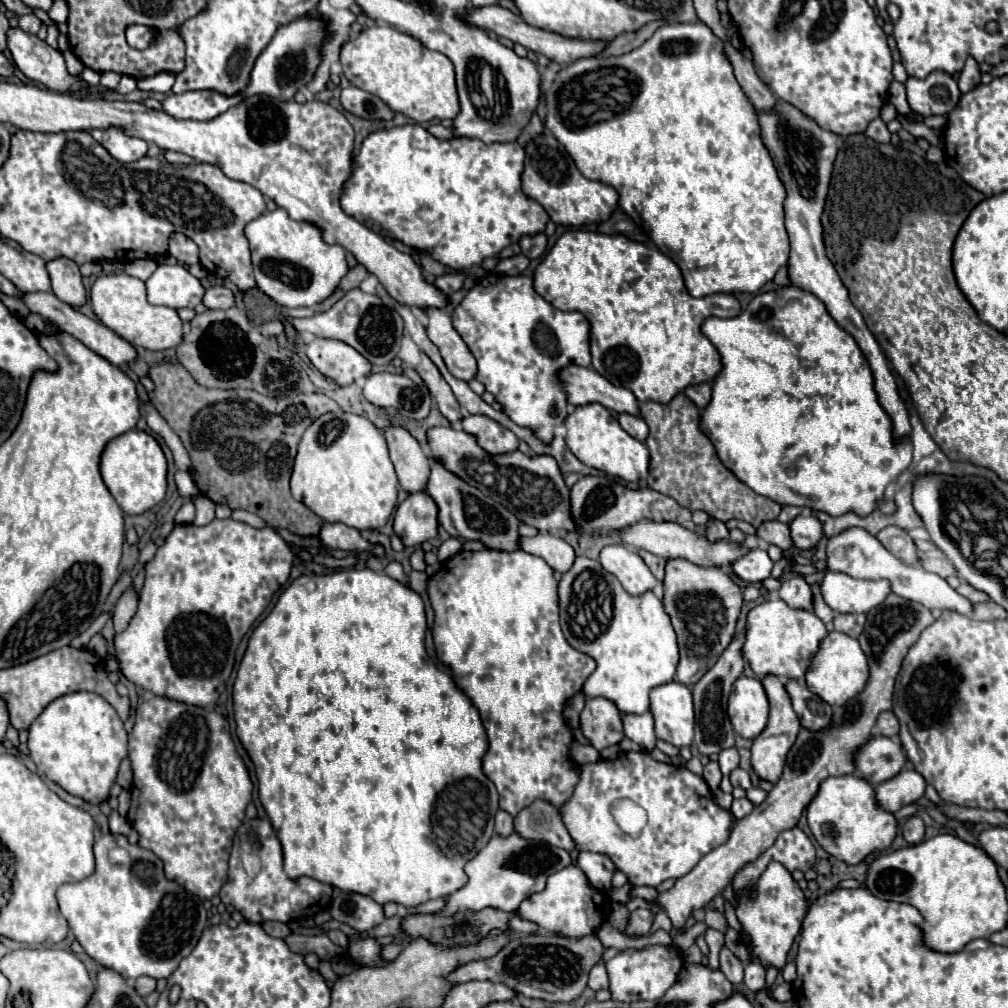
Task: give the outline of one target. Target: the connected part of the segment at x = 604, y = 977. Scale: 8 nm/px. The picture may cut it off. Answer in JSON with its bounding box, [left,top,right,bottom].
[588,962,610,990]

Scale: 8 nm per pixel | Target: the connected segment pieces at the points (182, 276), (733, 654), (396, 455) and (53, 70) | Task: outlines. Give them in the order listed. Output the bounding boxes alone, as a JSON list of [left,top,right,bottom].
[[146,264,206,310],[692,630,746,754],[382,426,428,494],[6,28,86,92]]

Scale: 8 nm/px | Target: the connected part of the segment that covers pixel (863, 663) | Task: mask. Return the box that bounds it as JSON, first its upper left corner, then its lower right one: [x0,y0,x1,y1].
[806,630,870,706]

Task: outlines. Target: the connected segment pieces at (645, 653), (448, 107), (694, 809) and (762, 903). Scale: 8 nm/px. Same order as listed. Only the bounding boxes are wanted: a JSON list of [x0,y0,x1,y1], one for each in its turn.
[[560,558,678,714],[340,26,460,122],[560,752,730,886],[736,862,808,970]]

